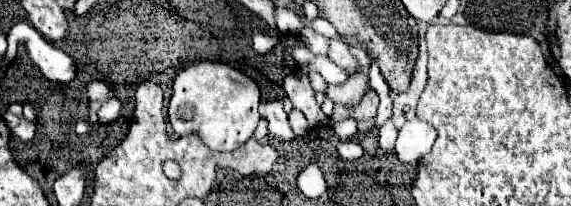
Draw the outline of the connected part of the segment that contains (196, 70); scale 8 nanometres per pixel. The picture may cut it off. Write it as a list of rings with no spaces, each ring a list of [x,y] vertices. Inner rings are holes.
[[[200,61],[182,69],[174,77],[168,121],[178,137],[196,133],[212,151],[234,151],[252,137],[260,121],[258,105],[260,89],[250,77],[226,63]]]

